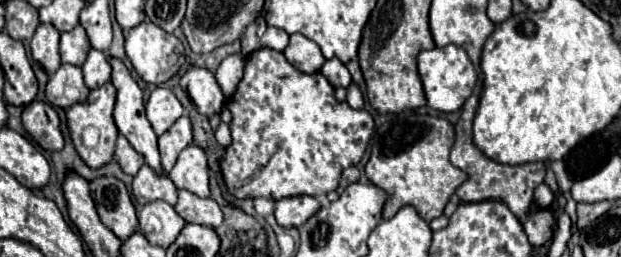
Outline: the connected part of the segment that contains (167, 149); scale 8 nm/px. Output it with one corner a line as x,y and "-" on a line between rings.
181,116
181,120
173,124
173,128
169,128
165,134
159,136
159,154
161,154
161,166
165,172
171,172
179,152
191,142
193,142
193,128
189,122
189,116

